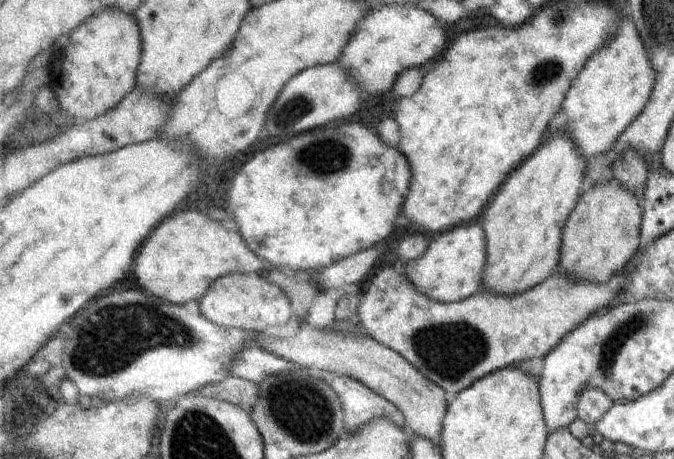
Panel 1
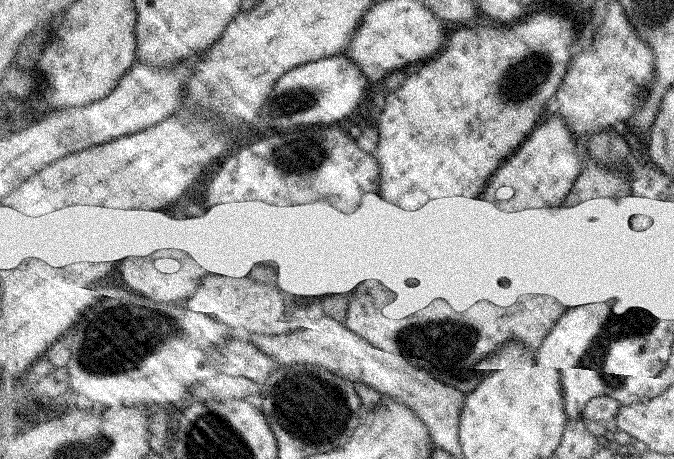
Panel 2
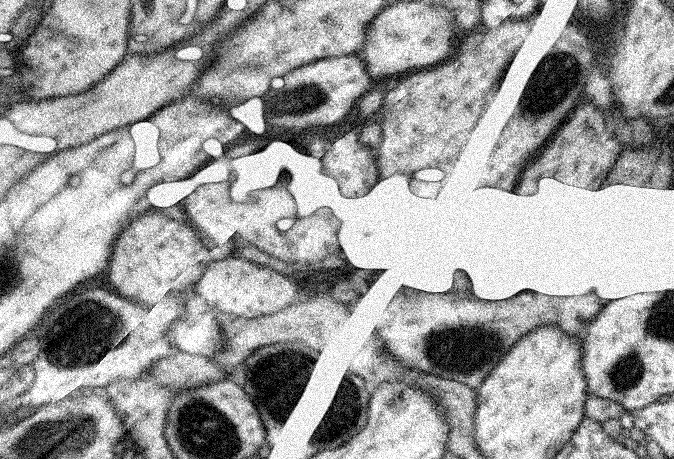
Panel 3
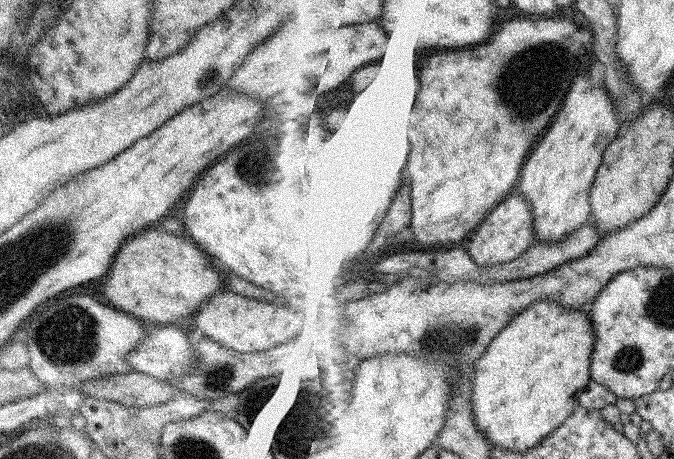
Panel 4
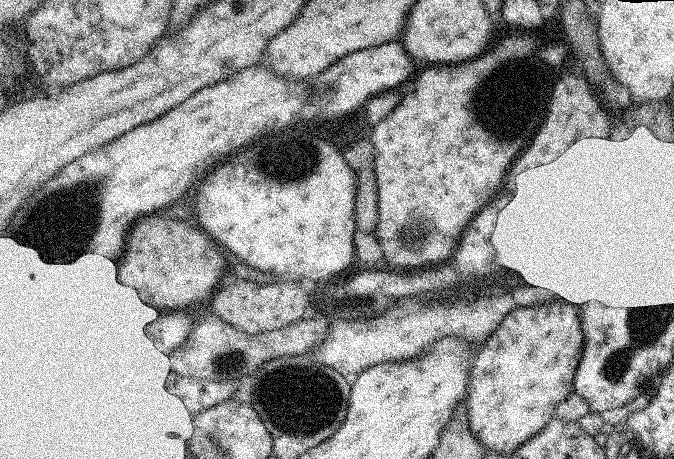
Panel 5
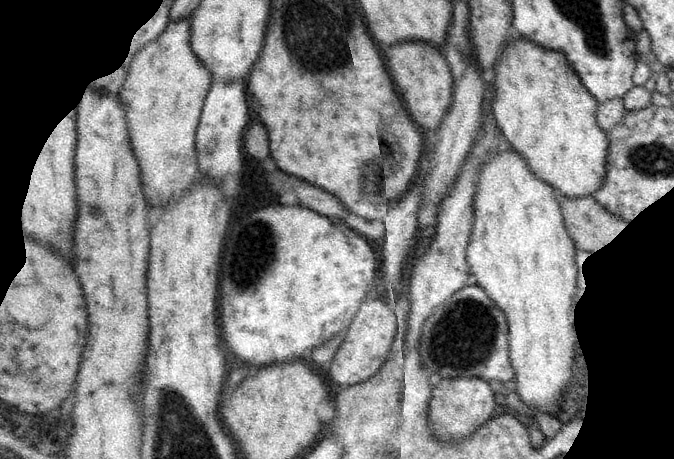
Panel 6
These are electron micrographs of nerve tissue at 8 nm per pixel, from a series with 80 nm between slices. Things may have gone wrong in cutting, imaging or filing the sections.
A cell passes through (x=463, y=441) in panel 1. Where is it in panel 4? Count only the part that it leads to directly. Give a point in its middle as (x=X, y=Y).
(x=528, y=386)

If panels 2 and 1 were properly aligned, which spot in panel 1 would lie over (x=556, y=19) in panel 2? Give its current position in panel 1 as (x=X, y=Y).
(x=568, y=21)

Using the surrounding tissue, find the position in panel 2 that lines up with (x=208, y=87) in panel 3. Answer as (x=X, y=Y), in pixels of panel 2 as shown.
(x=218, y=85)

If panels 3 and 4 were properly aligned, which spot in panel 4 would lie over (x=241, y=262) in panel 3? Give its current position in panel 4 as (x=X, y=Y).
(x=240, y=295)

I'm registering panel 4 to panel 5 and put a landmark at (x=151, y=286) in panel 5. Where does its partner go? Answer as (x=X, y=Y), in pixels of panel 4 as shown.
(x=131, y=298)

